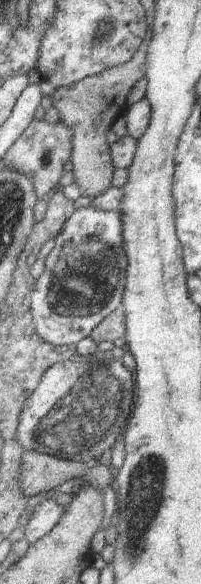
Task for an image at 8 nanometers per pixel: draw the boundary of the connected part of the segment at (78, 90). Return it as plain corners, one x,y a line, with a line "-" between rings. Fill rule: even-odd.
153,27
148,37
145,37
139,52
132,61
117,66
97,76
89,76
81,83
63,86
55,89
50,96
53,105
60,111
62,121
74,131
74,152
72,155
75,182
80,187
80,195
83,197
97,197
103,195
111,183
113,183
114,161
110,152
111,145
107,143
107,133
111,131
111,125
117,117
124,115
127,110
127,97
133,89
133,85
140,79
147,77
147,57
149,45
153,39
-
99,81
99,83
97,83
-
119,83
119,91
117,91

